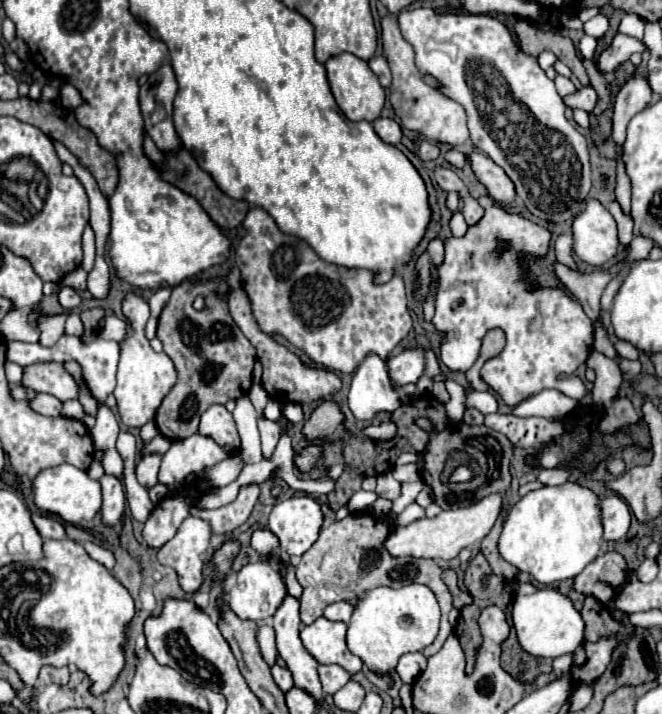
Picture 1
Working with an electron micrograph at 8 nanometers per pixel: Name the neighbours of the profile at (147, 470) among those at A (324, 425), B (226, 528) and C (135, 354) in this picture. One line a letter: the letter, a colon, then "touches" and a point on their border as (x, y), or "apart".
A: apart
B: apart
C: apart

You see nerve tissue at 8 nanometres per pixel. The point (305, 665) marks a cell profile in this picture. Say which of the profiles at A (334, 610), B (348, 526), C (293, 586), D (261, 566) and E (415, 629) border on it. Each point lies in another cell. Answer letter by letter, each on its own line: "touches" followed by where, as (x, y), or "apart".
A: apart
B: touches (299, 610)
C: touches (293, 595)
D: touches (277, 607)
E: apart

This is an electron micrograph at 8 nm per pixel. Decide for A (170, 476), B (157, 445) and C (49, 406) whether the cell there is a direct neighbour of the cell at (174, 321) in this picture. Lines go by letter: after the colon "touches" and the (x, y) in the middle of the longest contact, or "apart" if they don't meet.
A: touches (185, 437)
B: touches (166, 437)
C: apart

